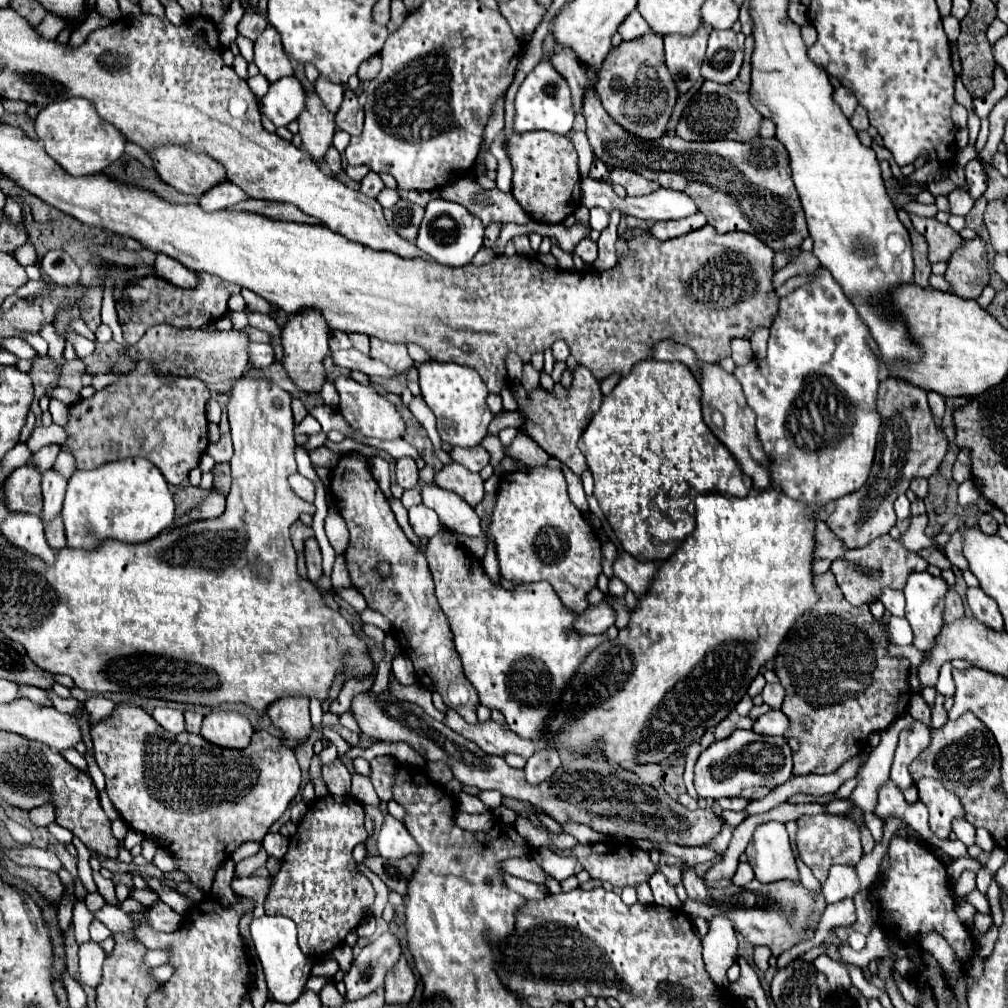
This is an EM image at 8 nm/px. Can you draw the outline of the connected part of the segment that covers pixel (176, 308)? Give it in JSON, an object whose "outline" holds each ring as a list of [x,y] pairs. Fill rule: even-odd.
{"outline":[[[197,273],[197,287],[193,287],[193,289],[175,287],[161,277],[139,279],[133,287],[125,289],[123,303],[117,305],[119,323],[123,327],[123,337],[129,345],[135,345],[141,339],[141,335],[157,323],[167,323],[167,325],[181,327],[181,329],[185,329],[185,327],[199,329],[205,323],[215,323],[227,313],[229,297],[237,295],[239,291],[241,291],[239,285],[227,283],[209,273]]]}

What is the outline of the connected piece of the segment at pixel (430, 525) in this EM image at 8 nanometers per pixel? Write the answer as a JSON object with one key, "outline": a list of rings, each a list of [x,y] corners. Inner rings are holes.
{"outline":[[[415,505],[409,509],[409,525],[419,539],[423,539],[423,537],[429,539],[439,531],[441,521],[433,509],[429,509],[425,505]]]}

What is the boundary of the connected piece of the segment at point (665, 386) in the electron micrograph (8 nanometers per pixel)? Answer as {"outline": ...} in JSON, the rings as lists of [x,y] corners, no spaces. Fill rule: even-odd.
{"outline":[[[655,359],[635,363],[631,373],[627,377],[623,377],[607,397],[603,397],[603,405],[593,415],[593,419],[589,421],[587,429],[583,431],[583,435],[579,439],[579,445],[581,445],[579,449],[587,457],[587,465],[593,473],[593,479],[595,479],[593,495],[599,501],[601,511],[605,513],[607,521],[611,523],[617,539],[621,541],[621,547],[629,555],[633,555],[637,559],[643,559],[643,561],[665,561],[667,557],[673,555],[673,551],[681,545],[681,541],[695,529],[695,499],[697,499],[697,495],[701,495],[701,493],[721,493],[721,489],[719,489],[721,481],[723,481],[723,493],[727,493],[727,495],[747,497],[747,493],[751,491],[751,479],[739,469],[739,465],[735,463],[735,459],[727,451],[727,447],[705,425],[703,415],[701,415],[701,385],[697,383],[697,379],[689,371],[689,367],[681,365],[681,363],[667,363],[667,361],[655,361]]]}

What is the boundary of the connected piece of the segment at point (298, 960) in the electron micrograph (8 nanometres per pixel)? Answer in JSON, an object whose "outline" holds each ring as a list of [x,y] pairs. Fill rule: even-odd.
{"outline":[[[263,915],[261,919],[253,919],[251,923],[251,937],[255,943],[255,951],[259,955],[267,989],[273,1001],[277,1003],[295,1003],[299,995],[305,989],[305,983],[311,975],[313,961],[301,953],[297,945],[297,927],[291,919],[287,917],[271,917]]]}

